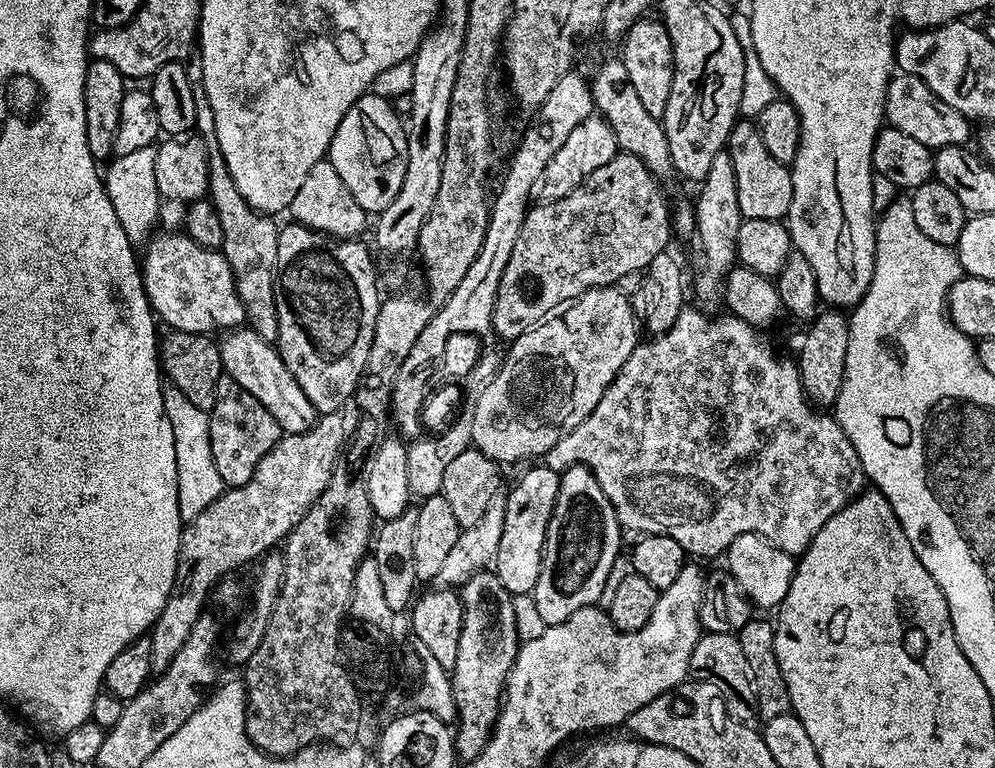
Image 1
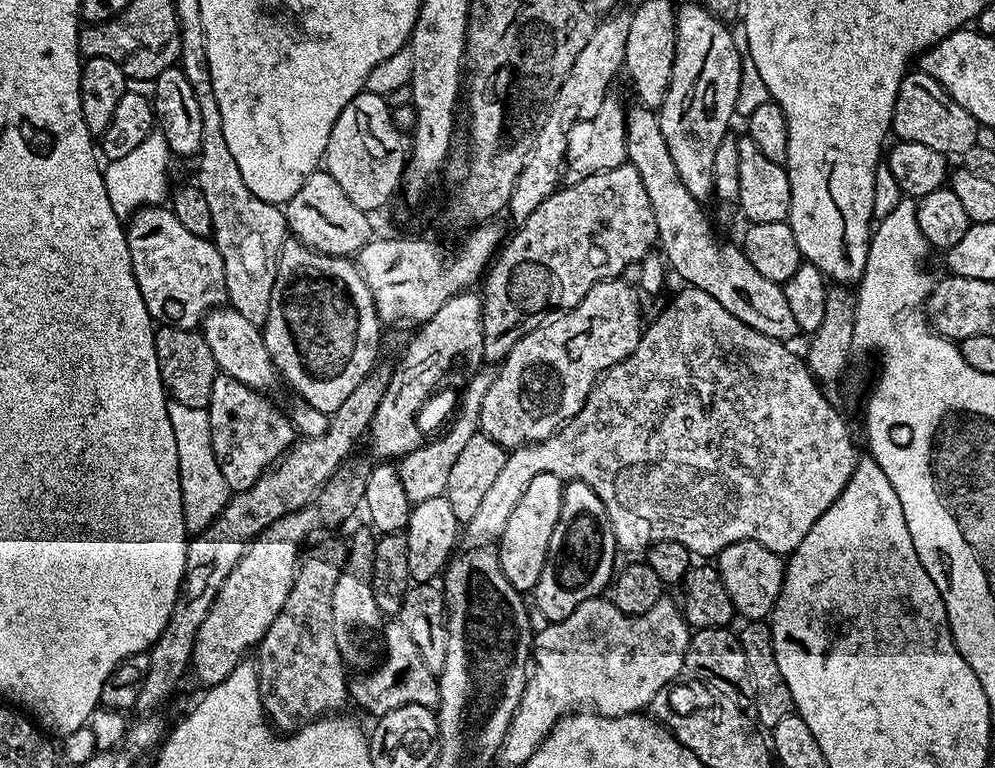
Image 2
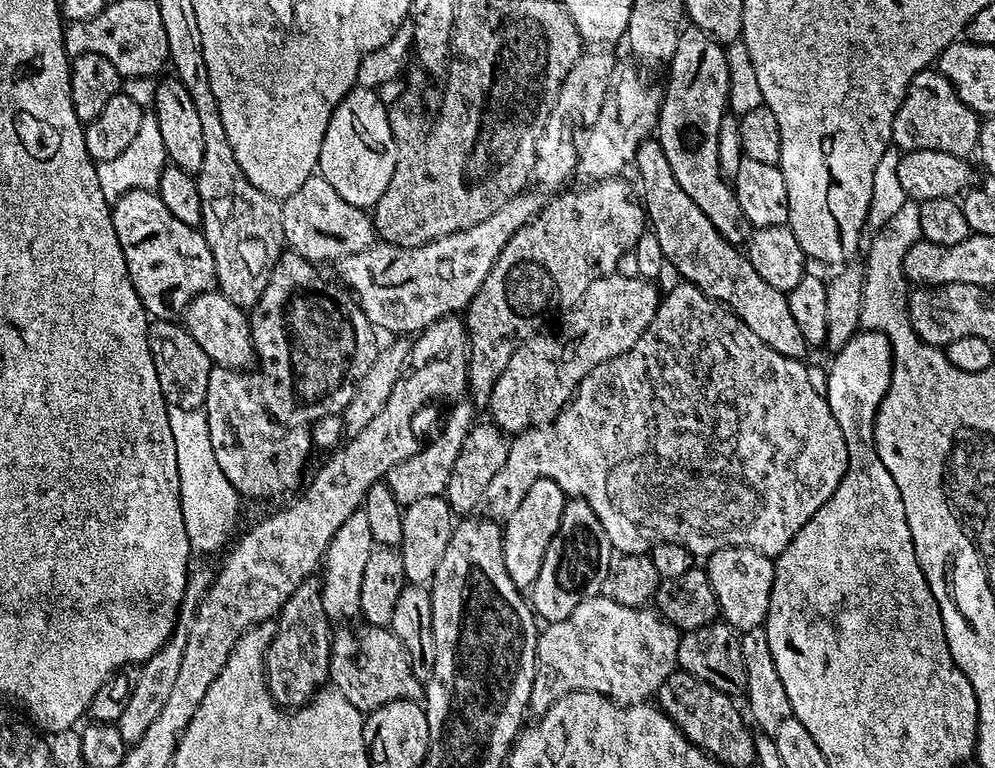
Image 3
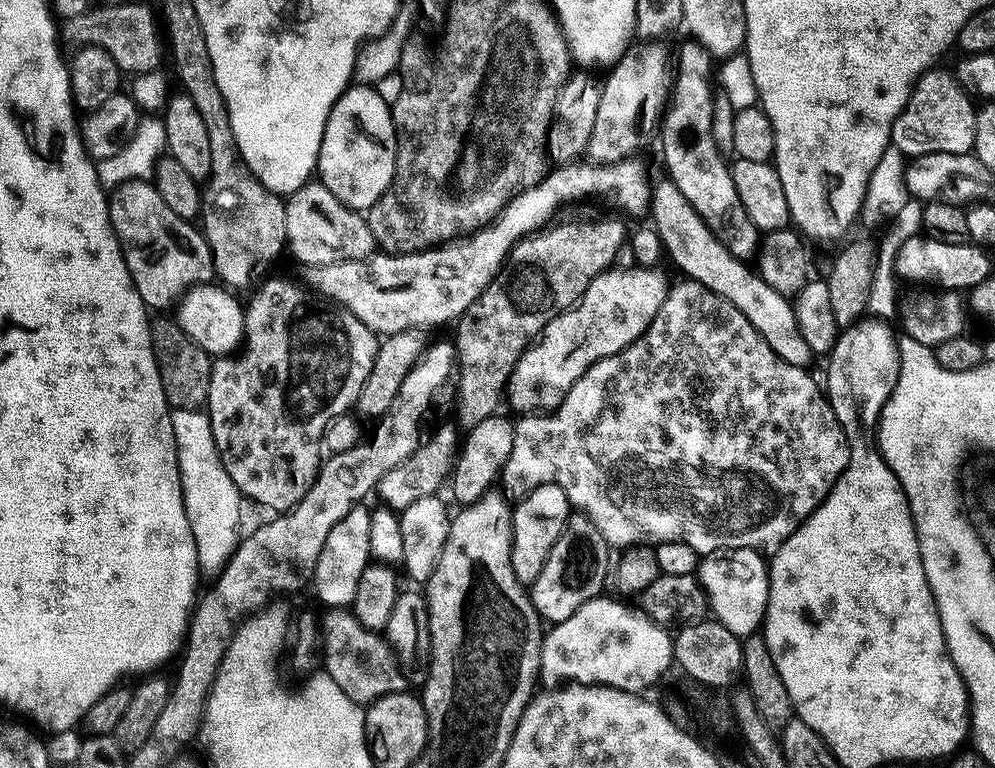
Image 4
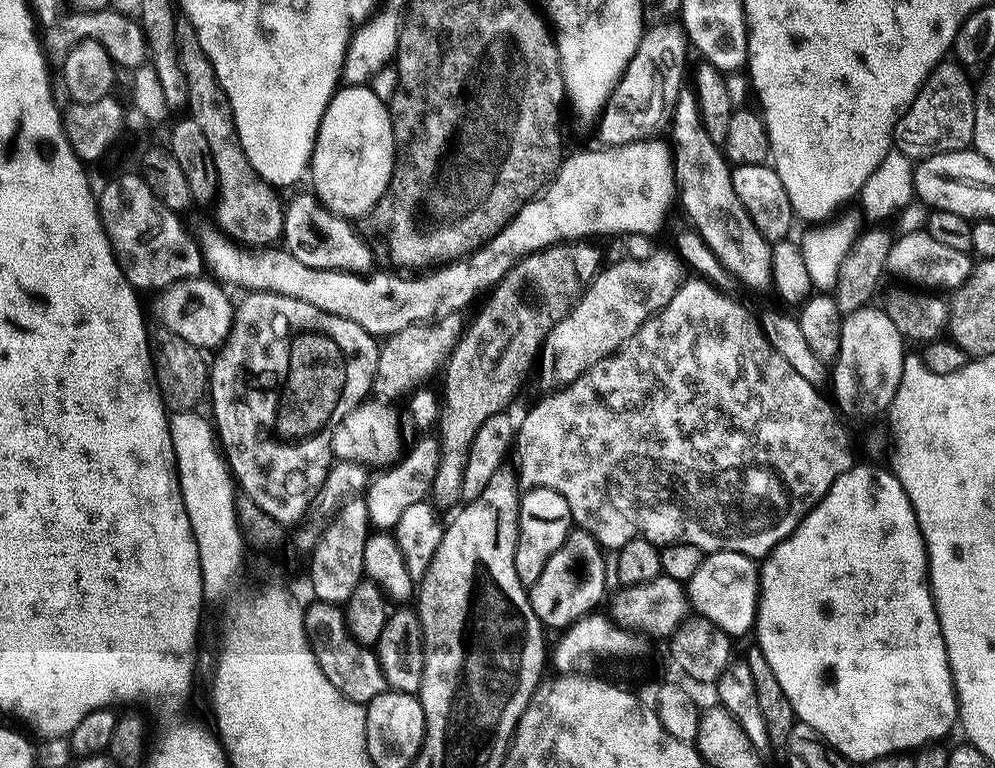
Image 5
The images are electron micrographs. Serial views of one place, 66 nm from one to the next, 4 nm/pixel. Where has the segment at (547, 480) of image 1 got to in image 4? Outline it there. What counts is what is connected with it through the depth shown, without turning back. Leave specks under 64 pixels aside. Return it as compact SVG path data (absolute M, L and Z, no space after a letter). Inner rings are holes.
M543 484L528 493L512 510L512 565L514 578L525 586L530 586L542 574L550 550L568 527L570 505L566 494L556 484Z

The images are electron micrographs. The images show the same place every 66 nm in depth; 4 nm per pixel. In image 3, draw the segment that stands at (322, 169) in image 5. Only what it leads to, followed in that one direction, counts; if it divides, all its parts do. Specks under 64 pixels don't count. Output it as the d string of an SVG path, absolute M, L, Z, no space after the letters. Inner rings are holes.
M353 87L340 100L326 126L320 147L319 175L323 176L350 206L371 209L382 198L394 174L396 147L390 130L388 108L380 101L381 93L371 88Z

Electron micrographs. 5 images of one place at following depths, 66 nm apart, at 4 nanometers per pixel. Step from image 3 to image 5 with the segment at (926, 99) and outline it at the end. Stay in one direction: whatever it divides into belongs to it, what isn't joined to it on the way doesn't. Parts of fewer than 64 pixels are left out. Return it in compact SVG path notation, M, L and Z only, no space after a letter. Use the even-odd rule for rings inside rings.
M948 58L928 75L896 126L898 148L906 157L919 162L929 156L962 152L971 145L978 119L978 92L972 89L972 80L964 72L967 72L965 65Z

